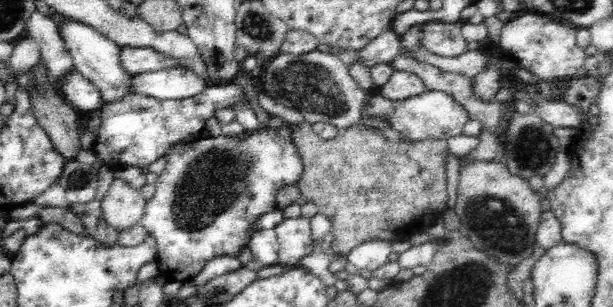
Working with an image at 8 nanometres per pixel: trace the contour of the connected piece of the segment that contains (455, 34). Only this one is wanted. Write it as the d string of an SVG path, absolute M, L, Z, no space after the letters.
M432 20L423 25L421 47L424 49L448 57L464 53L466 45L460 23L455 25Z

